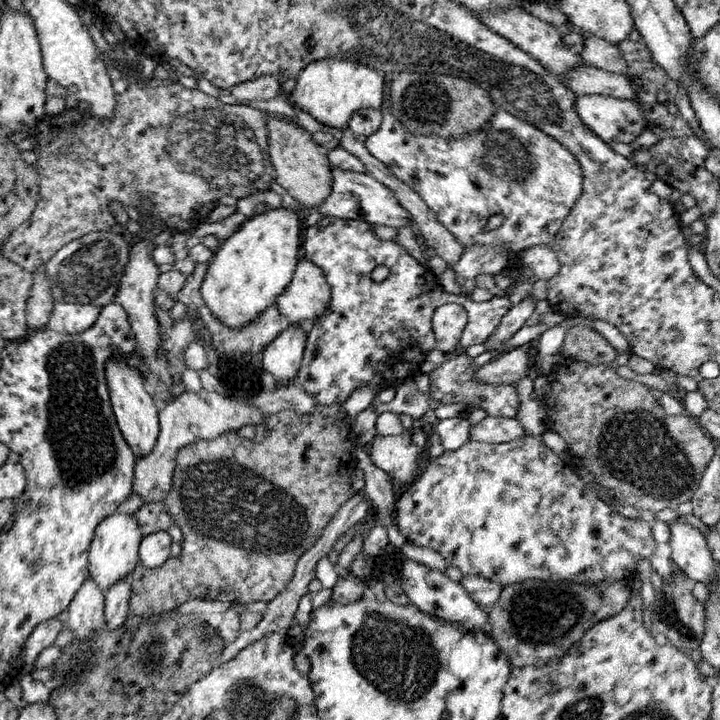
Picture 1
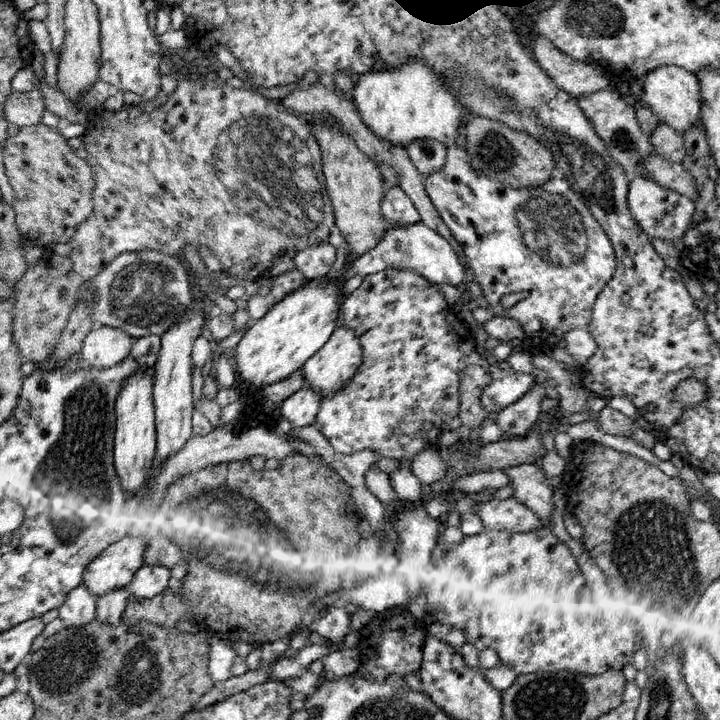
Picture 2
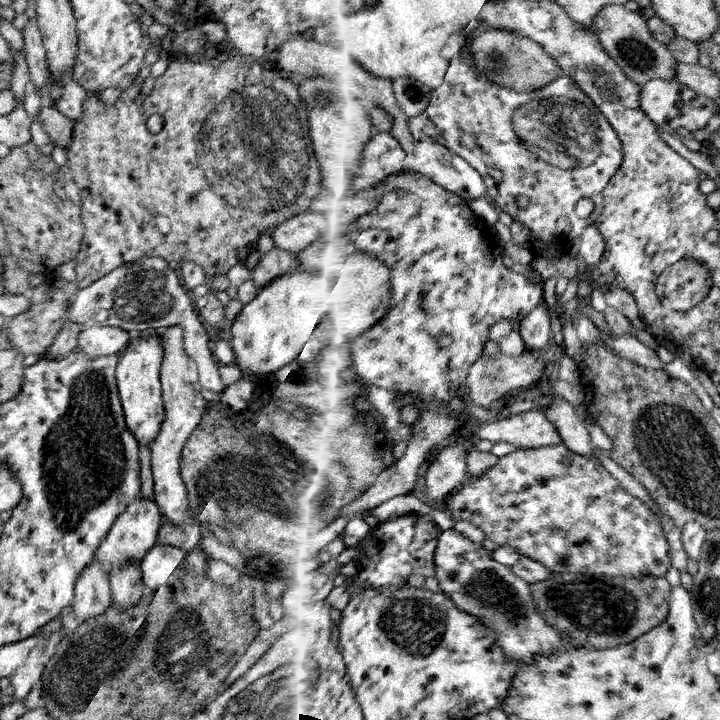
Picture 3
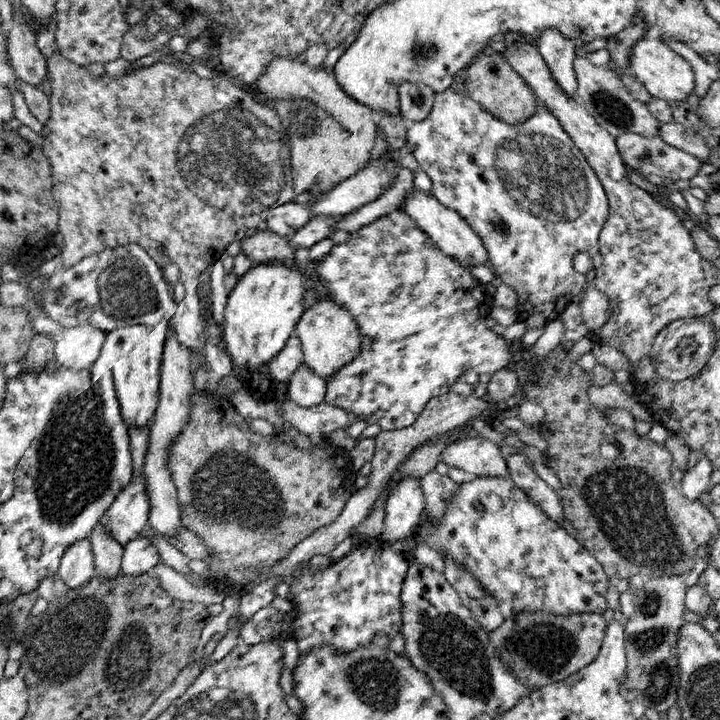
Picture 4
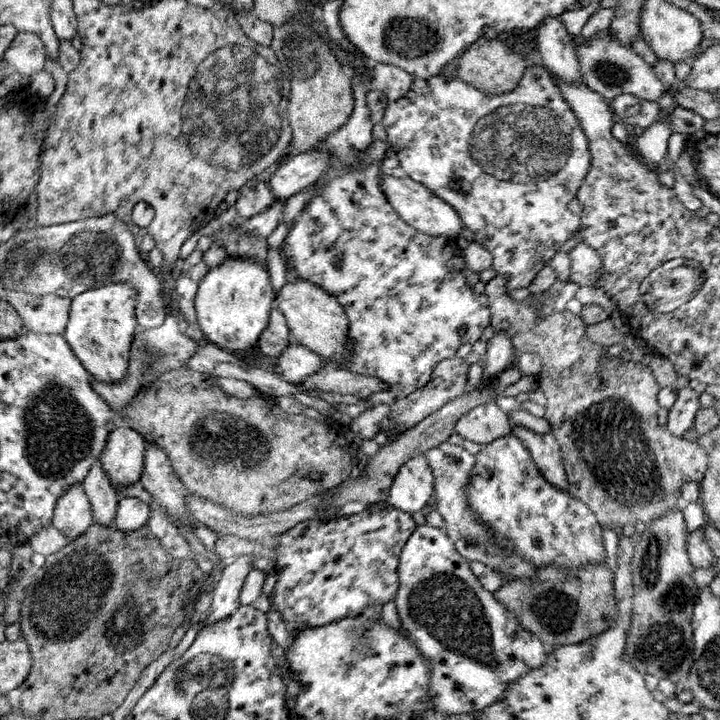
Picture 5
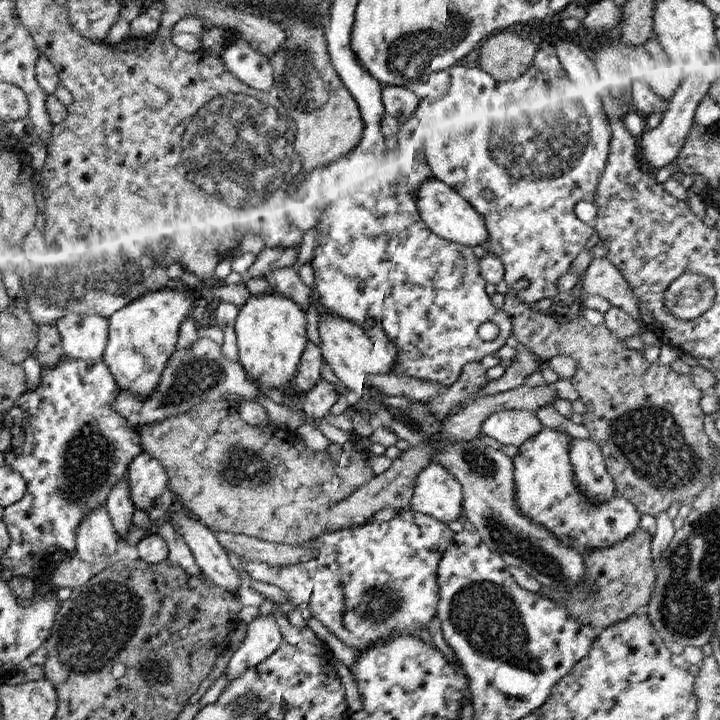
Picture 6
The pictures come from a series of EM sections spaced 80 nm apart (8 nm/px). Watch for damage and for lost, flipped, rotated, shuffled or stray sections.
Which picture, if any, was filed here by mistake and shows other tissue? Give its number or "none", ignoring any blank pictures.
none

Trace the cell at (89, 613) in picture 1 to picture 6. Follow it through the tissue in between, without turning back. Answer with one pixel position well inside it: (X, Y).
(97, 537)

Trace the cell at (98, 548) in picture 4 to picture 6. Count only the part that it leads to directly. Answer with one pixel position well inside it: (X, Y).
(121, 507)

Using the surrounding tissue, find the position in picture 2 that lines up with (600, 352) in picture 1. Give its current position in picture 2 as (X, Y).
(629, 440)

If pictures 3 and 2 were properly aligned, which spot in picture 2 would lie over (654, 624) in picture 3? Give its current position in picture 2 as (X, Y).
(604, 708)

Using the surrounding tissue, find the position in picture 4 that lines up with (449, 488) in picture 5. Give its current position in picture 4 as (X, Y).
(440, 519)

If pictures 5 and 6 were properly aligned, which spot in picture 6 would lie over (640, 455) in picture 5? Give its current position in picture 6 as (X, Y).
(687, 455)

